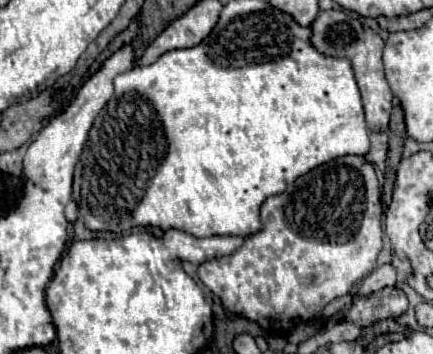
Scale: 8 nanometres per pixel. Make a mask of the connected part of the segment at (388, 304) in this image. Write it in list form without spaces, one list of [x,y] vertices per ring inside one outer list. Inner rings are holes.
[[[387,286],[373,294],[359,296],[353,302],[347,314],[347,320],[359,328],[365,328],[373,322],[387,320],[389,316],[391,318],[401,316],[405,312],[405,306],[407,306],[407,300],[403,298],[403,290],[397,286]]]

